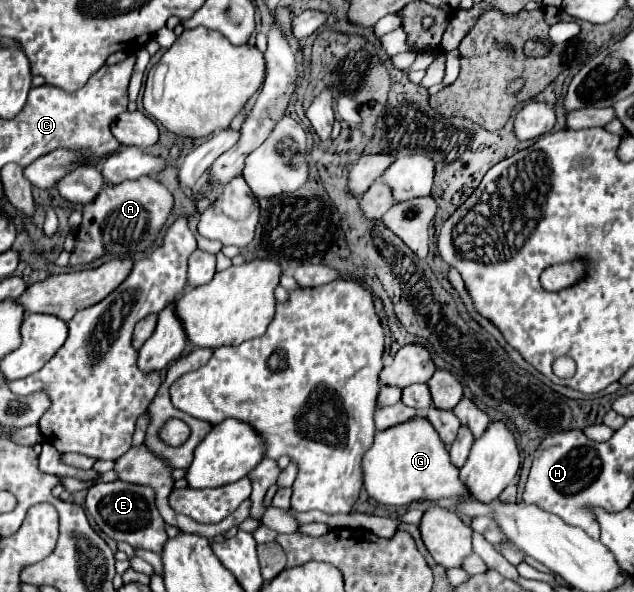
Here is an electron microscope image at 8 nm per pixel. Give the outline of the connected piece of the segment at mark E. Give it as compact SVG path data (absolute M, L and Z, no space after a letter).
M114 481L114 483L98 483L98 487L92 487L86 497L86 509L98 523L98 527L116 543L128 543L134 549L148 549L158 555L162 555L162 549L168 541L164 519L160 517L156 509L156 495L154 489L148 485L134 485L126 481Z

